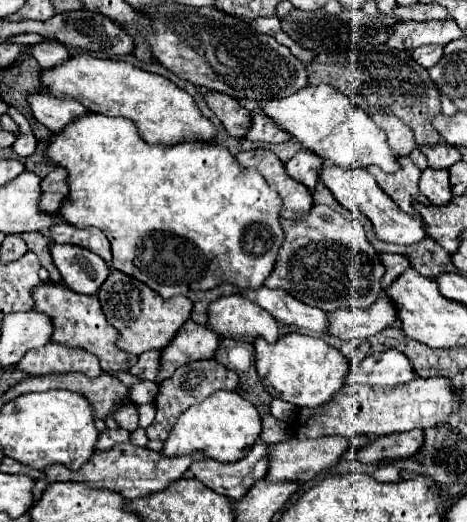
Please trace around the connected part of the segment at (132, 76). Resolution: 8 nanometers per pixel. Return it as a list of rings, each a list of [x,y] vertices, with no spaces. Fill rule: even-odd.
[[[80,53],[58,67],[42,71],[42,85],[54,97],[76,99],[92,113],[128,117],[136,121],[142,139],[152,145],[176,145],[184,141],[214,143],[216,137],[214,123],[200,113],[196,101],[186,91],[178,89],[160,75],[134,67],[132,63],[98,59],[88,53]]]

